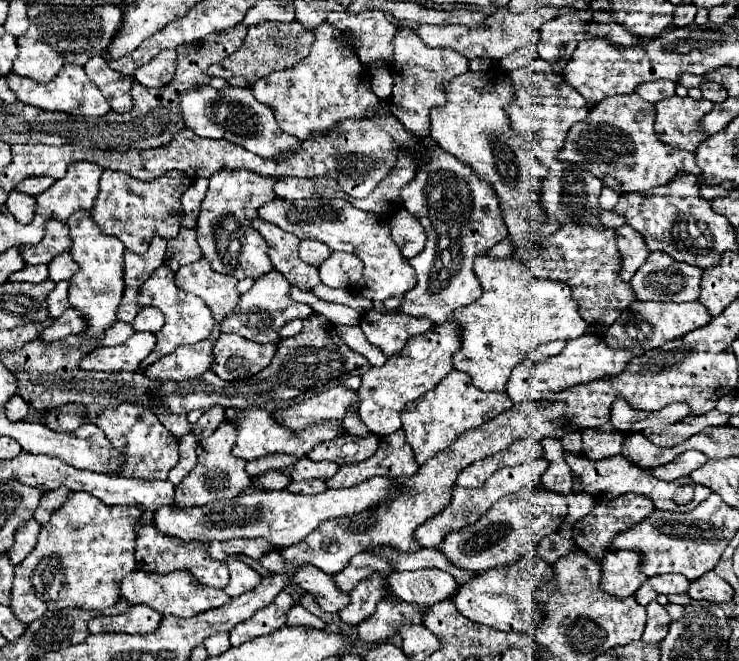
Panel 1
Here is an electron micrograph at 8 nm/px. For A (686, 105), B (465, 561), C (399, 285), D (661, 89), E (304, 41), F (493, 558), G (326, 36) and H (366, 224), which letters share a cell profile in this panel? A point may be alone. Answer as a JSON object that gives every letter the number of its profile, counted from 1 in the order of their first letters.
{"A":1,"B":2,"C":3,"D":4,"E":5,"F":2,"G":6,"H":3}

